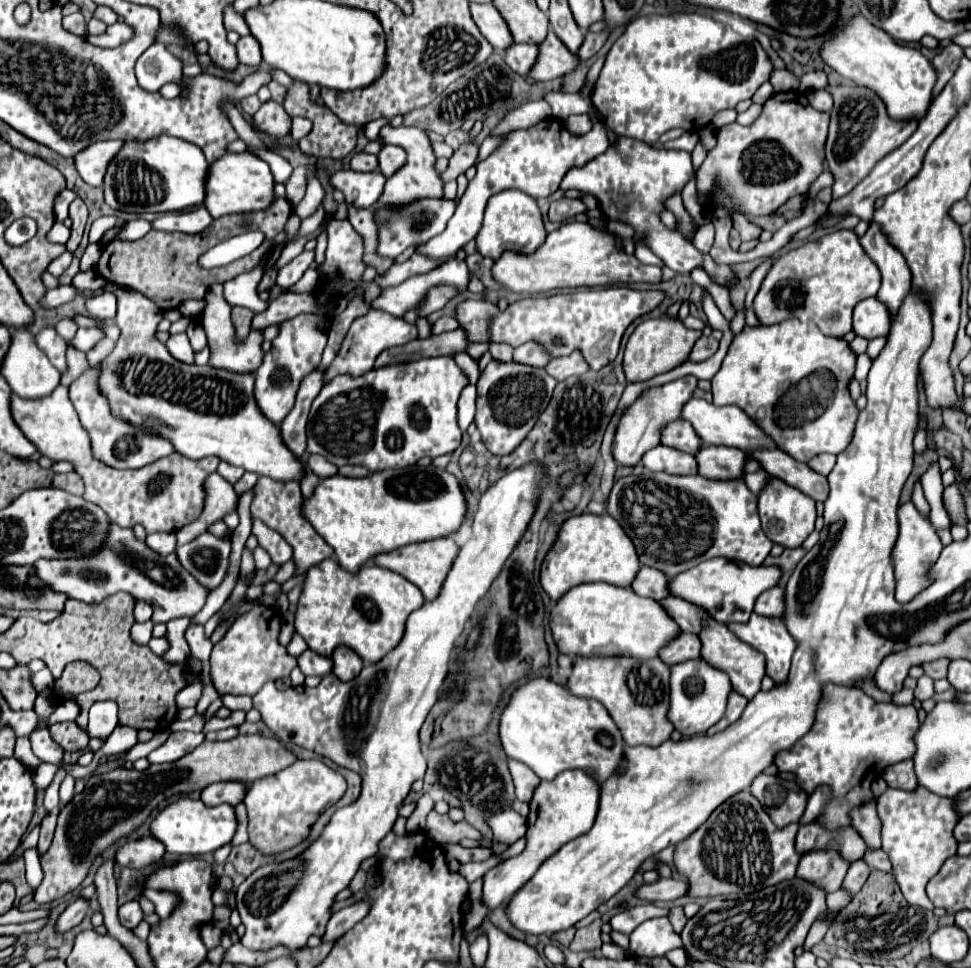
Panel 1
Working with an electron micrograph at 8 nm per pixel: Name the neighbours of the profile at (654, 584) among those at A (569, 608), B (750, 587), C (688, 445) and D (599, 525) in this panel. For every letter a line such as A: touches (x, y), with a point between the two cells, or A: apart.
A: touches (643, 595)
B: touches (668, 587)
C: apart
D: touches (635, 576)

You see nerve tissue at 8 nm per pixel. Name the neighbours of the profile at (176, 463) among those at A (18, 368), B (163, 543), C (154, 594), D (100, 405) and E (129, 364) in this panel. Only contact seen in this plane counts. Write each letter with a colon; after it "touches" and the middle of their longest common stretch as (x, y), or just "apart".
A: touches (36, 398)
B: touches (161, 531)
C: touches (120, 526)
D: touches (91, 445)
E: touches (197, 459)

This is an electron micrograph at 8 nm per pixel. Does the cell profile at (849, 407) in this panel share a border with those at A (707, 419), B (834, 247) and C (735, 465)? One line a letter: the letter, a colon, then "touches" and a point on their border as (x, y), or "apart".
A: touches (751, 418)
B: touches (803, 320)
C: apart

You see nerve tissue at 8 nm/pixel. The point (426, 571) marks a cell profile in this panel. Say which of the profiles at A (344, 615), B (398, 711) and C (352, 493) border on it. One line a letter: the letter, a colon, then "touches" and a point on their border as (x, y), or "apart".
A: touches (402, 577)
B: touches (445, 579)
C: touches (410, 543)

